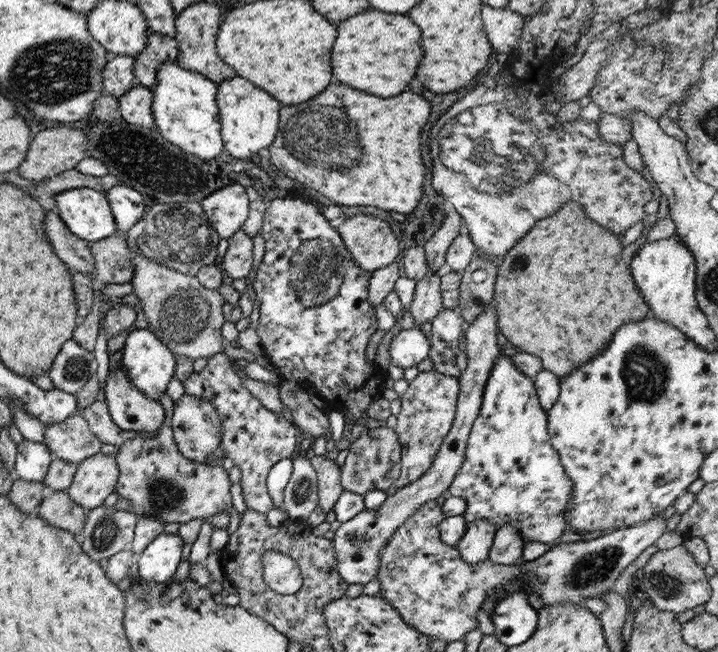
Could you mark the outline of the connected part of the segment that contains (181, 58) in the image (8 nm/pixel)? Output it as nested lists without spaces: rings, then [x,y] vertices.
[[[197,1],[185,6],[181,12],[175,14],[174,20],[175,34],[173,37],[177,43],[176,63],[179,68],[189,72],[197,72],[216,85],[221,84],[223,80],[229,80],[236,76],[235,72],[216,53],[215,35],[221,17],[222,12],[218,5]]]

